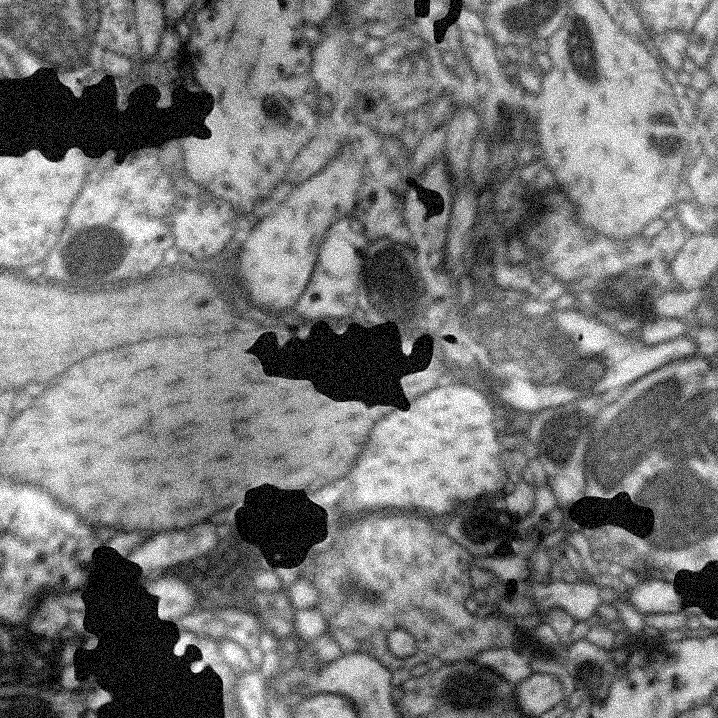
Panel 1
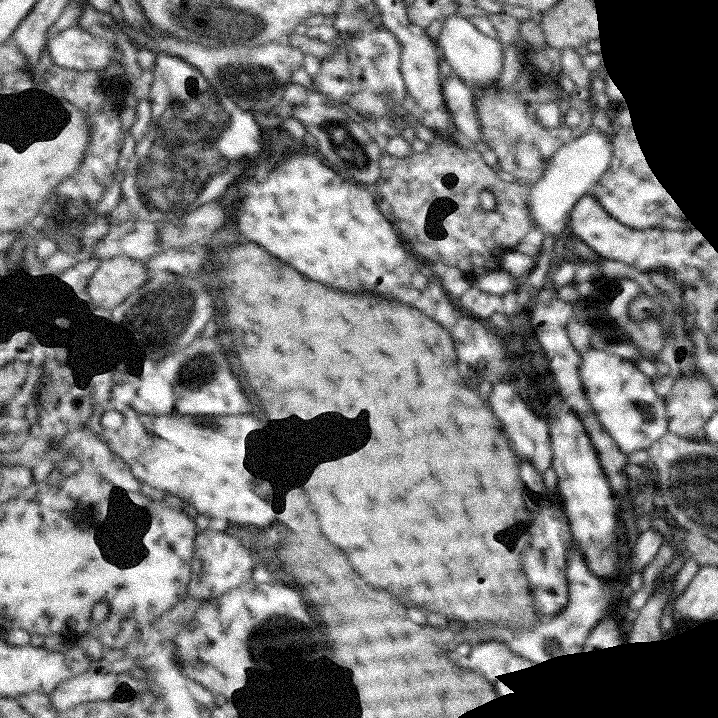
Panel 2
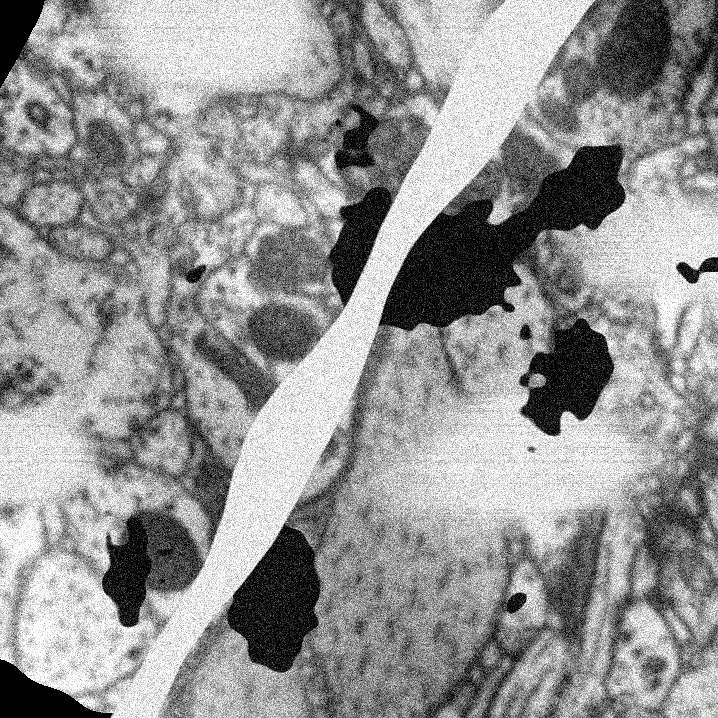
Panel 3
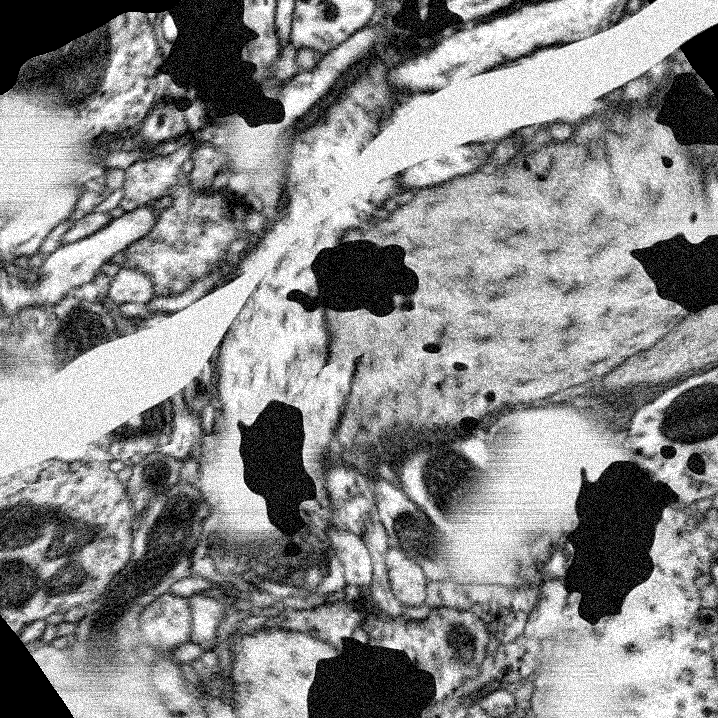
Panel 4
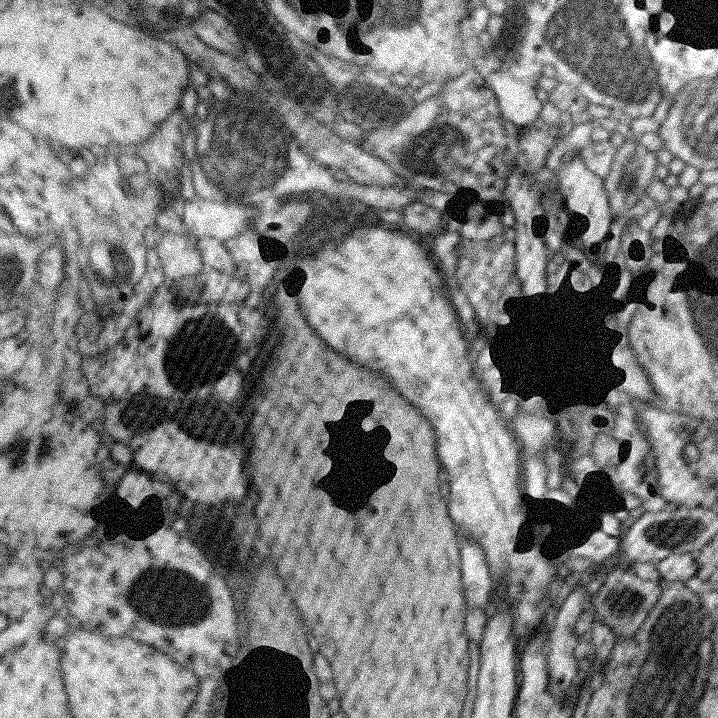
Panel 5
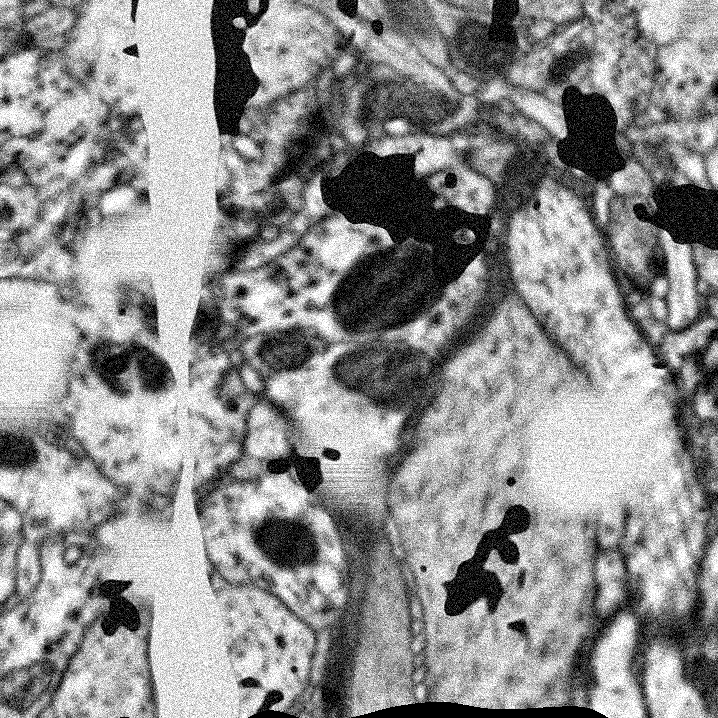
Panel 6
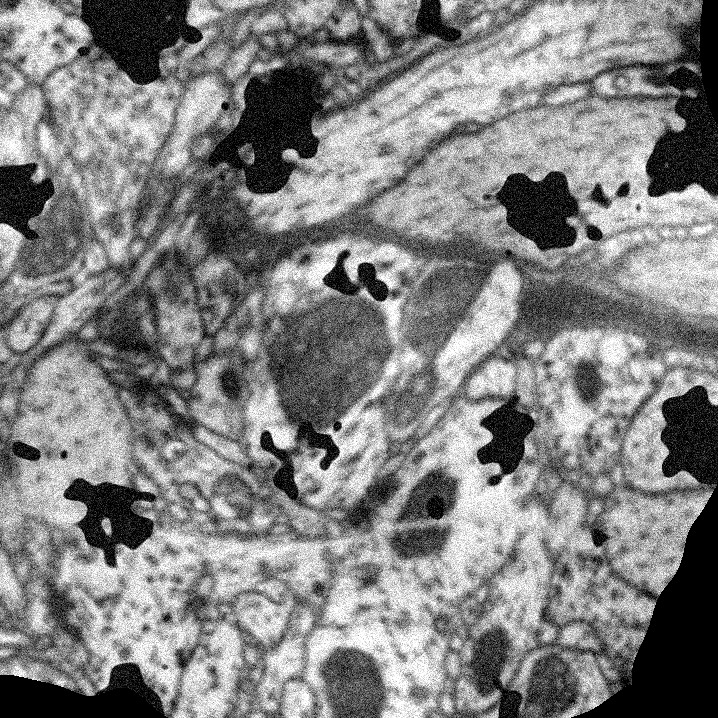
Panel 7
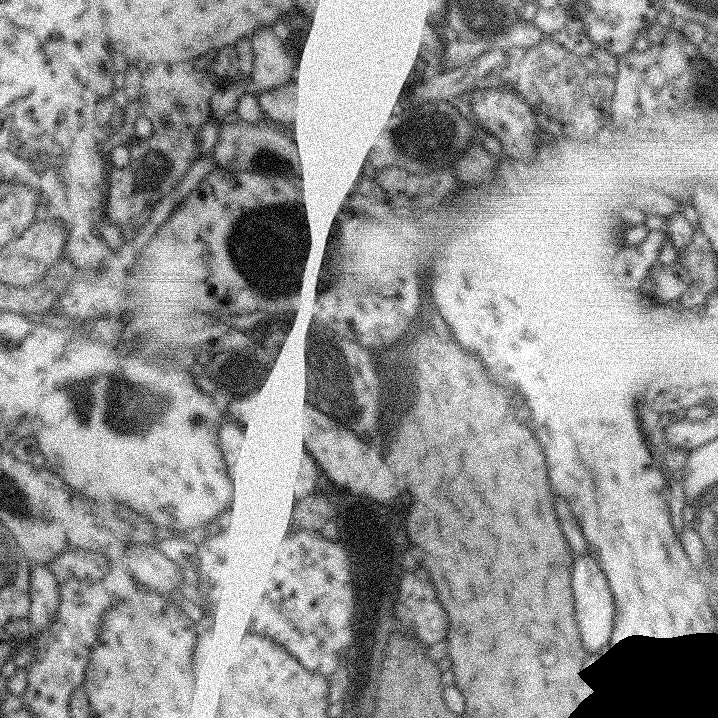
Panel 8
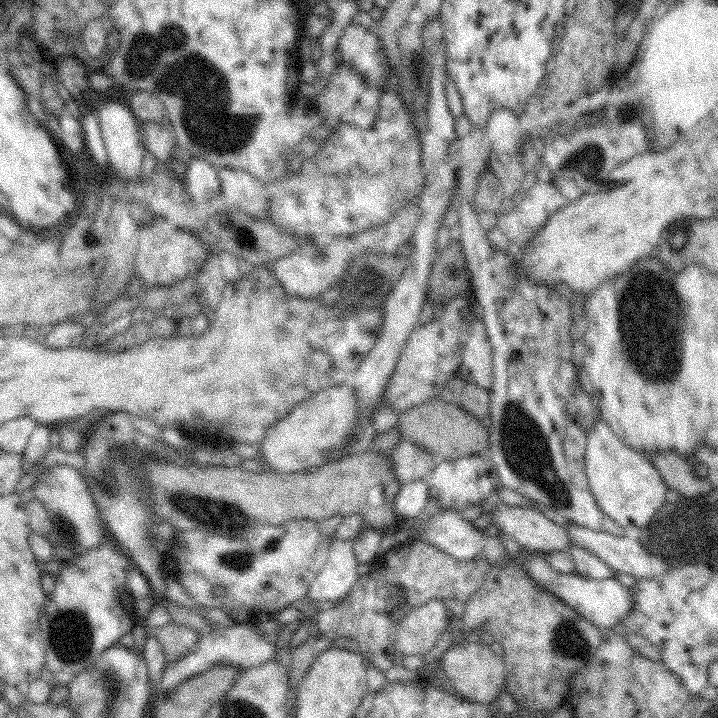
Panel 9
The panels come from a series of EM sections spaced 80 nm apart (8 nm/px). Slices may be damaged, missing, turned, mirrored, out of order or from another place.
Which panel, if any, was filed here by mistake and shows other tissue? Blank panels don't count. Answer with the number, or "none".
9

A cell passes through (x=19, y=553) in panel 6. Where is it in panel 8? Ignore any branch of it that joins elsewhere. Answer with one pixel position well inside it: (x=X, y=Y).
(x=43, y=597)

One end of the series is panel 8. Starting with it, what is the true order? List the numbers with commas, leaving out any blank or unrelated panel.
8, 7, 6, 5, 4, 3, 2, 1

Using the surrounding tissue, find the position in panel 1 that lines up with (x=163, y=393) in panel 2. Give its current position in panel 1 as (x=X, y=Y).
(x=336, y=264)

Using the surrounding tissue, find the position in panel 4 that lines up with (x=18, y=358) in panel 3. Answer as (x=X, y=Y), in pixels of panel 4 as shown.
(x=688, y=627)

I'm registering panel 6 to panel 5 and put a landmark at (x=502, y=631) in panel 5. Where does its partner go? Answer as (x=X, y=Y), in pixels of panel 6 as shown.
(x=635, y=569)

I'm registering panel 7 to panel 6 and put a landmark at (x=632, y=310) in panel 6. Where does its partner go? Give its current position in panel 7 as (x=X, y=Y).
(x=354, y=100)

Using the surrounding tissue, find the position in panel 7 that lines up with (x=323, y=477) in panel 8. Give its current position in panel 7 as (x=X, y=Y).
(x=501, y=344)

